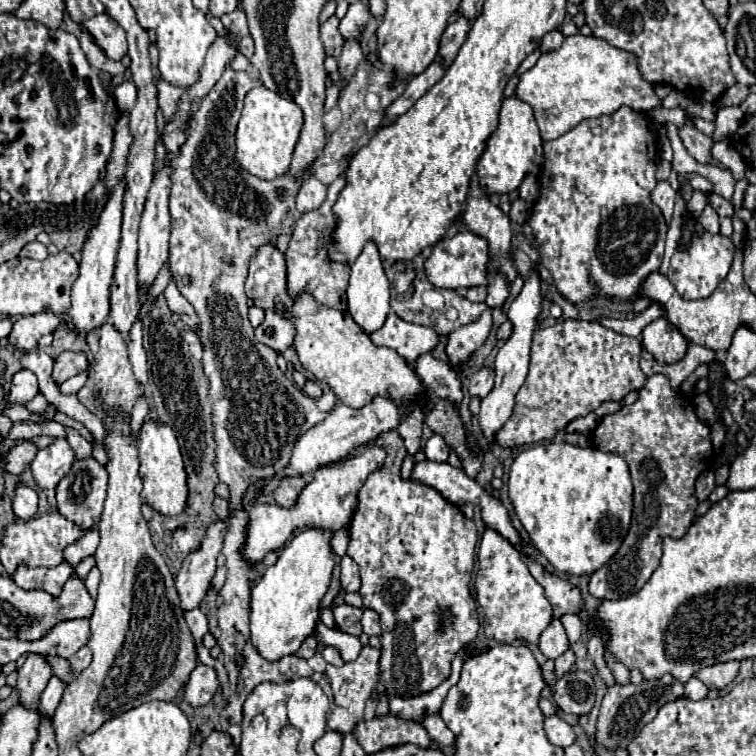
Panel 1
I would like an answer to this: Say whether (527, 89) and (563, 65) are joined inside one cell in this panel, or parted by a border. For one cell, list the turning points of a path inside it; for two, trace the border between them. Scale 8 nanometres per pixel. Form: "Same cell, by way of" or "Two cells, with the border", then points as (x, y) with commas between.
Same cell, by way of (529, 82)

